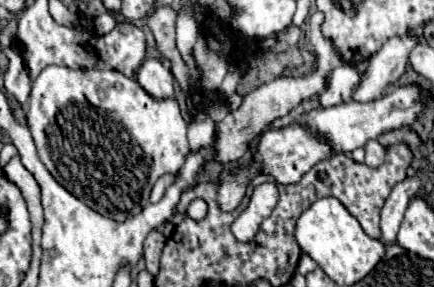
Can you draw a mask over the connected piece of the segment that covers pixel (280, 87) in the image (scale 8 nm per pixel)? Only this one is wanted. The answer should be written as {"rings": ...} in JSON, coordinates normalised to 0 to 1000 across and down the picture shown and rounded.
{"rings":[[[714,56],[714,111],[719,111],[719,146],[724,146],[724,167],[728,167],[728,195],[733,195],[733,230],[728,230],[728,251],[698,268],[668,268],[645,265],[627,286],[613,286],[604,300],[594,300],[585,321],[567,328],[562,334],[562,355],[558,369],[544,383],[544,390],[530,390],[502,439],[498,439],[498,544],[493,557],[502,564],[544,564],[562,544],[562,530],[571,523],[571,502],[599,474],[599,460],[622,432],[631,425],[636,411],[650,411],[659,404],[673,376],[682,376],[691,362],[691,348],[710,348],[728,328],[737,328],[747,307],[751,307],[751,279],[756,279],[756,258],[770,244],[770,237],[783,237],[783,230],[802,230],[788,195],[774,181],[765,139],[747,132],[742,125],[742,77],[747,77],[747,56]]]}

